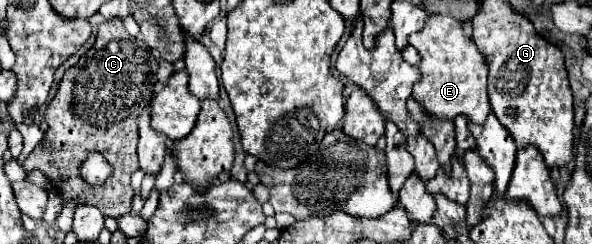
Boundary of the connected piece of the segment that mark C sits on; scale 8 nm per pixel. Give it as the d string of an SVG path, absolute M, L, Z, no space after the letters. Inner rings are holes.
M120 18L100 24L94 48L80 58L78 66L66 70L54 100L48 104L44 114L48 124L44 142L38 150L28 154L22 164L24 170L42 170L58 190L62 204L68 200L78 200L78 204L96 206L104 216L110 218L128 214L134 196L130 188L130 176L136 172L136 118L152 100L154 84L158 84L156 70L158 60L150 54L148 46L124 30ZM94 150L102 152L114 168L112 178L100 188L86 184L78 172L78 166Z

